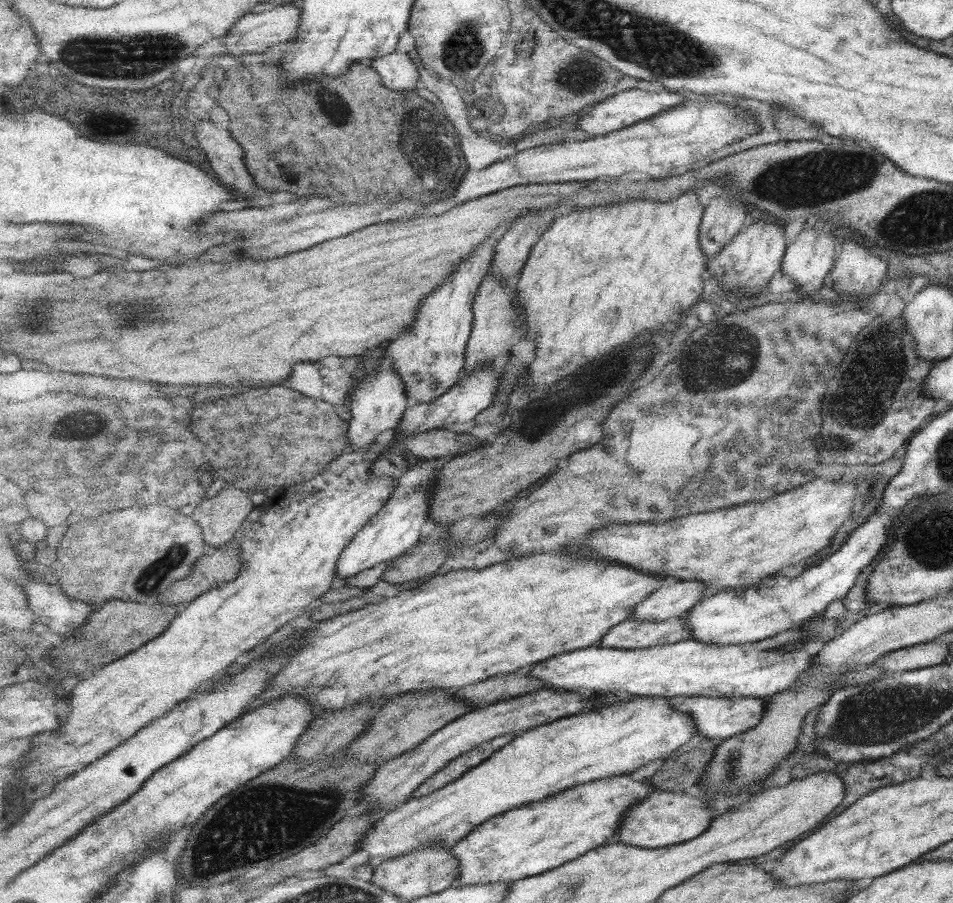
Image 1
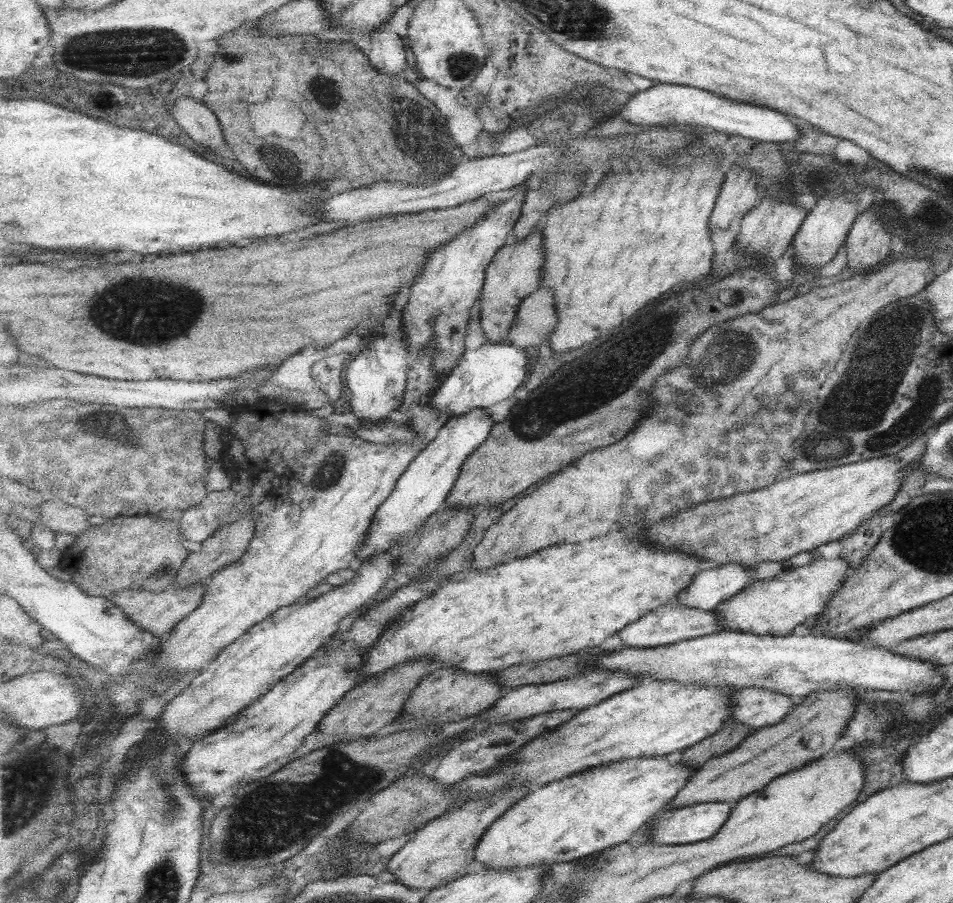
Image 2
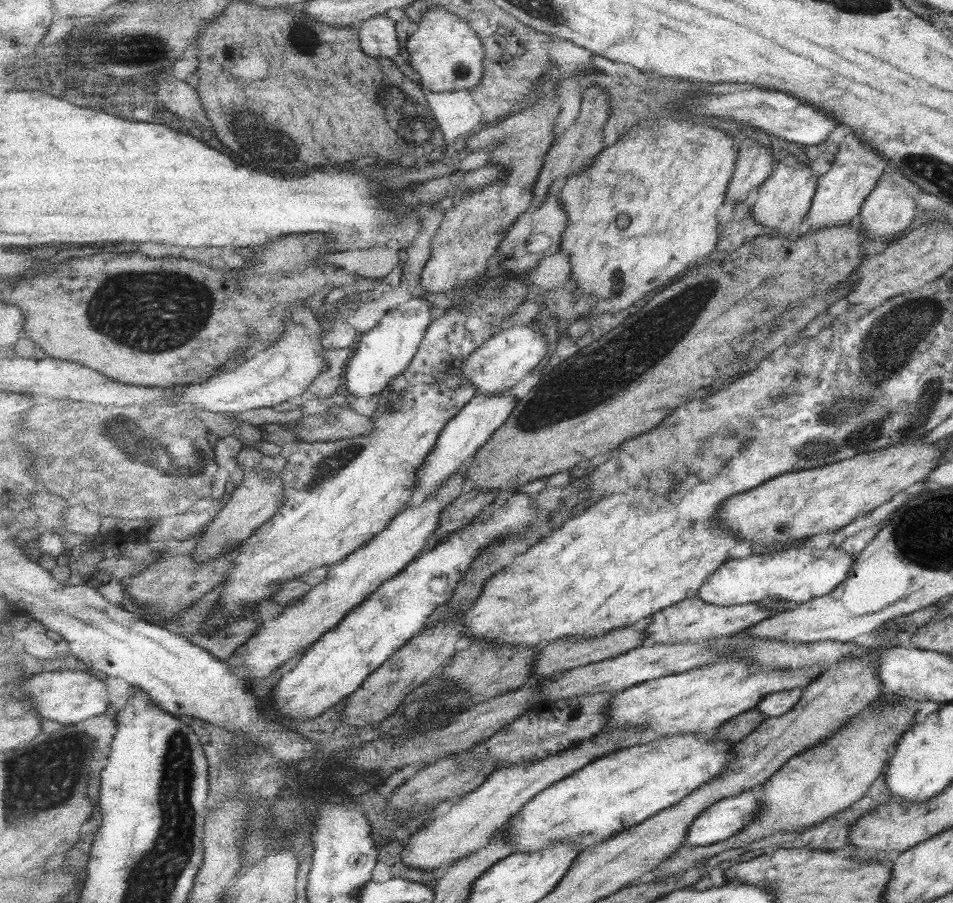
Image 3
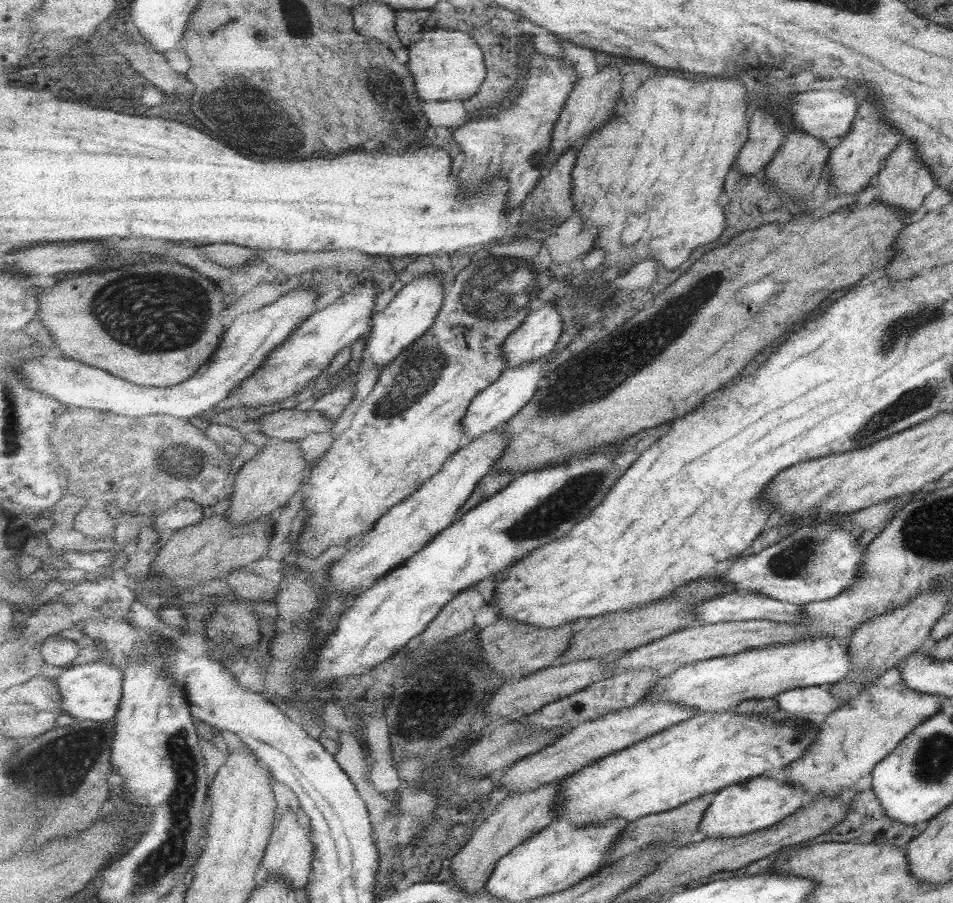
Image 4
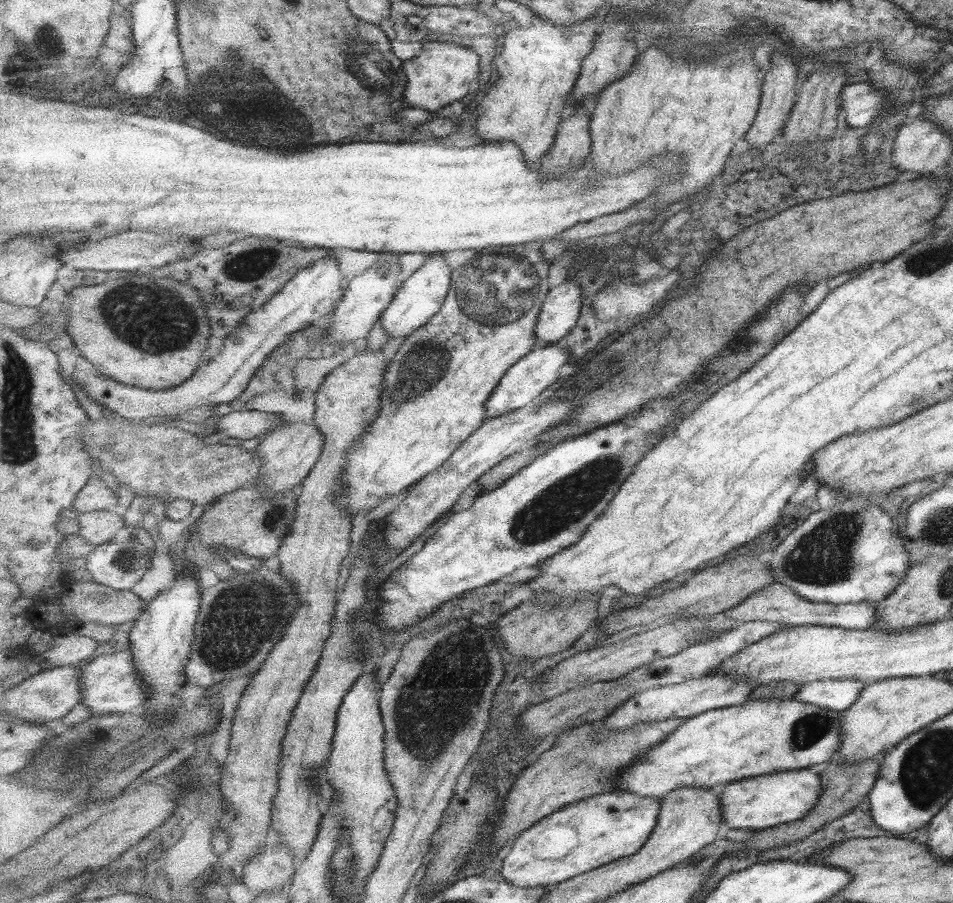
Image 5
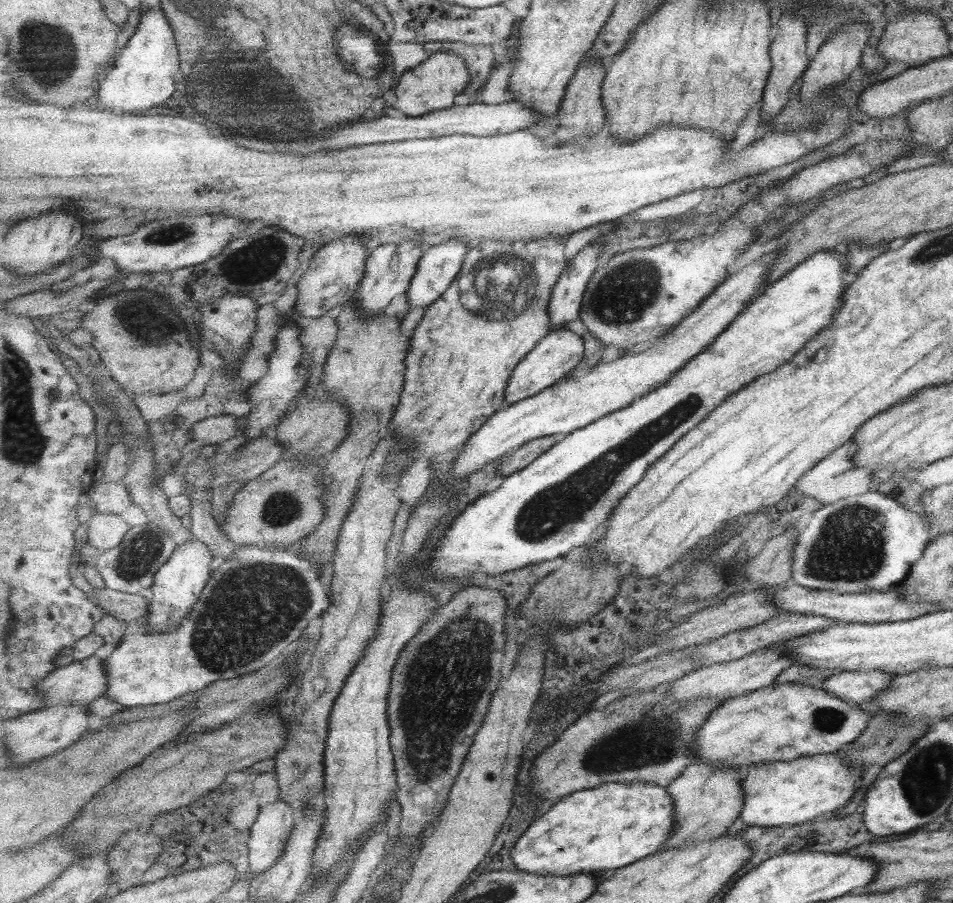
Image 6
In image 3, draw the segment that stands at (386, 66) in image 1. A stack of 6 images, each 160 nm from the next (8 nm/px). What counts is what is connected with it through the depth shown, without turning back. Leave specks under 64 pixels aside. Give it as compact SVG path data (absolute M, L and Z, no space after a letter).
M378 14L366 20L359 28L362 50L373 58L385 57L394 59L398 54L396 22L386 14Z

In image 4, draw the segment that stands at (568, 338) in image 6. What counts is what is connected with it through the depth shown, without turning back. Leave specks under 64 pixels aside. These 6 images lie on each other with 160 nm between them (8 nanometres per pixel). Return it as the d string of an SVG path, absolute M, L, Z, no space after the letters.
M545 360L530 362L523 366L507 367L499 380L477 394L468 406L466 417L463 419L464 431L471 440L483 436L492 430L498 430L510 421L534 396L539 388L542 366Z

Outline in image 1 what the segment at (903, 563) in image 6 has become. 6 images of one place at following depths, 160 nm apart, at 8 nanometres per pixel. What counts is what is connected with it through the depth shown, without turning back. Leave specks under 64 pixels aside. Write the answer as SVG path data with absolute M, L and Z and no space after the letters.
M671 580L667 586L655 590L655 594L633 610L633 619L655 623L679 618L688 614L707 592L707 585L697 581Z

